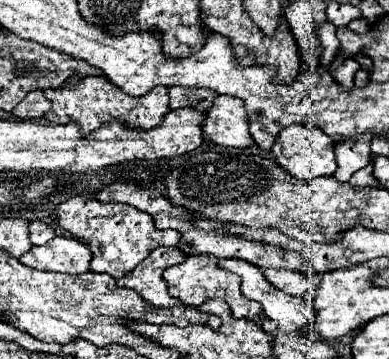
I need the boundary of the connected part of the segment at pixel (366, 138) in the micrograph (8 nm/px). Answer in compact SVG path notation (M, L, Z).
M370 133L356 137L354 143L352 139L344 139L336 143L334 149L336 149L336 161L338 161L334 179L340 183L346 183L352 177L352 173L356 173L358 169L370 163Z

